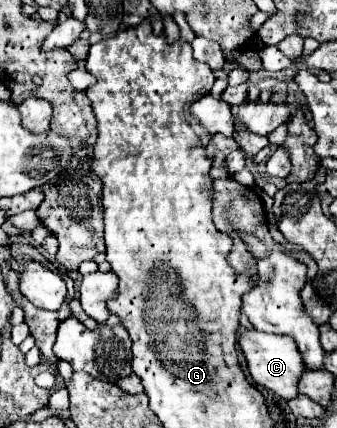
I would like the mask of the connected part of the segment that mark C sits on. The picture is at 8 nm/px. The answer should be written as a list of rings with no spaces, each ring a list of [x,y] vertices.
[[[246,329],[240,333],[240,347],[244,351],[248,371],[254,379],[254,383],[266,387],[268,391],[276,393],[282,399],[294,399],[298,395],[296,383],[298,375],[304,371],[302,367],[302,357],[298,355],[298,349],[294,347],[294,339],[286,335],[272,335],[272,333],[262,333],[256,329]]]

